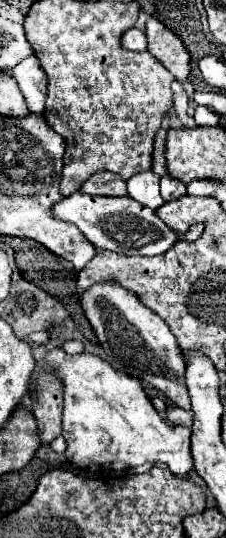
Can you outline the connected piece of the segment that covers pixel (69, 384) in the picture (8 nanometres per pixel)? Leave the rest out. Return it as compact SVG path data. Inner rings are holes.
M52 349L46 359L56 367L56 375L64 383L64 417L62 417L62 437L66 439L66 453L64 457L80 467L80 469L90 469L90 467L108 467L112 471L124 471L124 469L134 469L144 463L154 463L154 465L164 465L172 471L174 477L178 479L188 479L190 473L194 471L194 459L192 459L192 449L190 449L190 427L182 425L168 425L160 413L154 409L150 403L140 379L130 377L122 371L116 371L110 363L100 359L98 355L92 355L84 351L82 355L68 355L62 349Z

